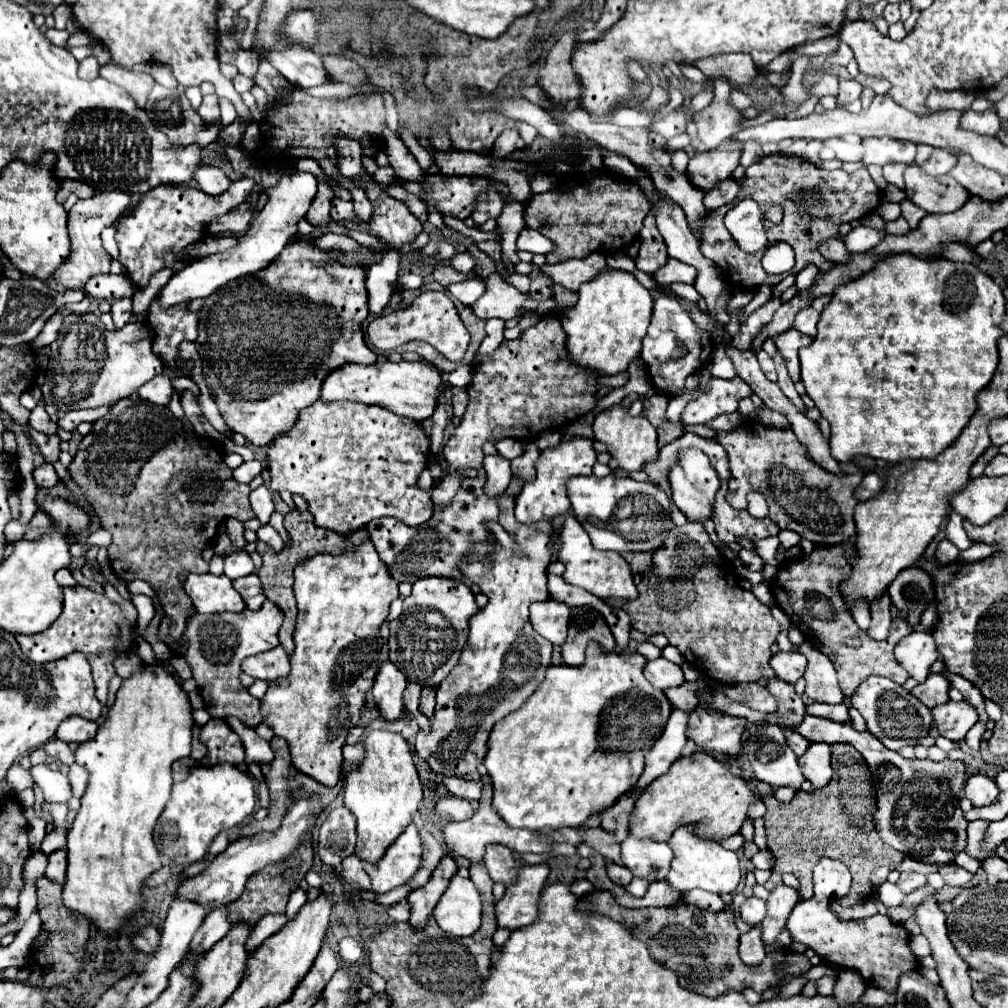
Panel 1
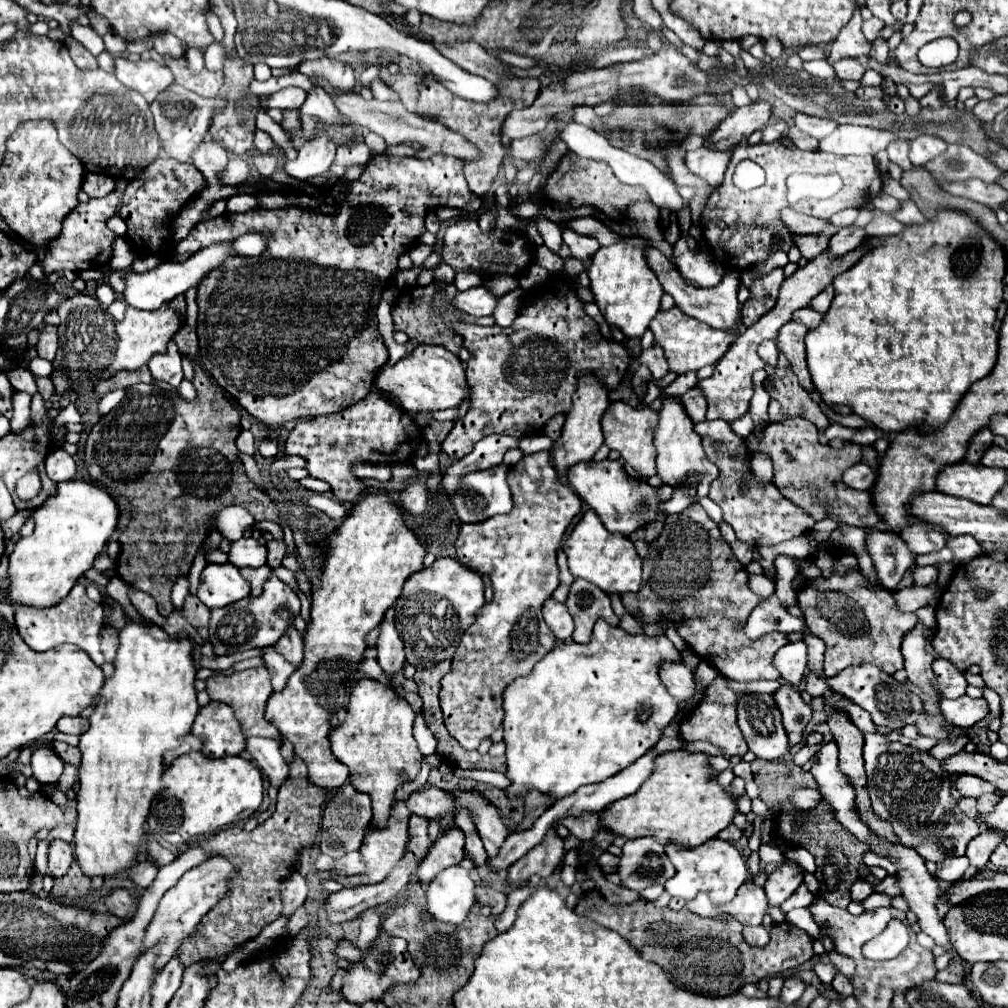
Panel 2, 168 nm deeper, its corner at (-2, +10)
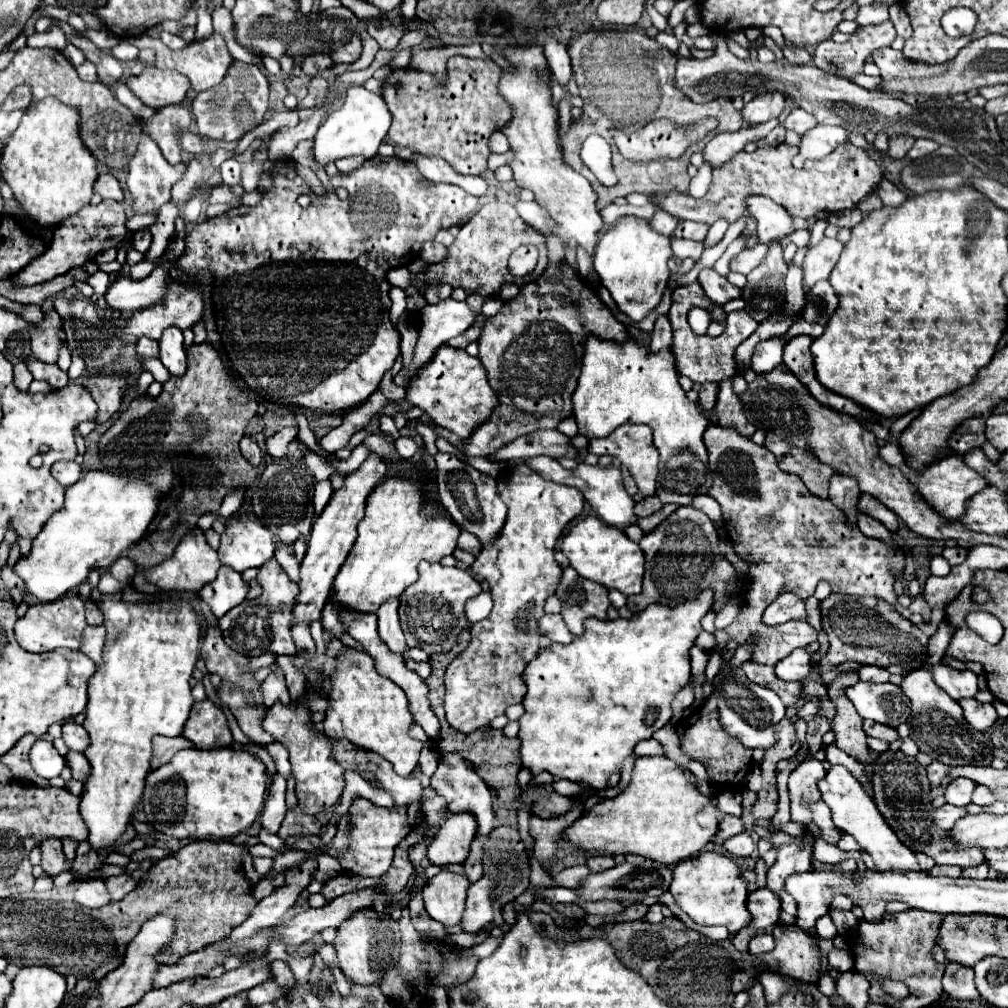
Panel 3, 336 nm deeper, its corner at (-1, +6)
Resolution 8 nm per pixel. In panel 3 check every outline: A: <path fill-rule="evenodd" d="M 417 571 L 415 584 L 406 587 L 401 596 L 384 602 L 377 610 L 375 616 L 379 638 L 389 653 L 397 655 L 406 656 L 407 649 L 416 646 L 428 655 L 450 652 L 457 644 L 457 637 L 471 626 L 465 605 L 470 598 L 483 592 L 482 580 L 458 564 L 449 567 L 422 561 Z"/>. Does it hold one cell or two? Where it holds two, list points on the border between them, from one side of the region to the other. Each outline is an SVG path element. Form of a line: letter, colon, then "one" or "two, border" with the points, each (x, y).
A: two, border (399, 597), (397, 609), (399, 626), (407, 648)

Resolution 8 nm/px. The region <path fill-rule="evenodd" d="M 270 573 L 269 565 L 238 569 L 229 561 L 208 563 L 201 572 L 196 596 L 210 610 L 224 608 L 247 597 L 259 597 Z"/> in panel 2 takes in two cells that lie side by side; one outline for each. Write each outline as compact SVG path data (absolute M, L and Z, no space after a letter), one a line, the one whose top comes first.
M229 561L224 564L208 563L200 576L196 596L210 610L224 608L250 597L249 582L240 573L240 569Z
M266 565L260 568L242 568L240 569L240 573L250 584L250 597L259 597L262 593L263 585L270 576L271 571L269 565Z

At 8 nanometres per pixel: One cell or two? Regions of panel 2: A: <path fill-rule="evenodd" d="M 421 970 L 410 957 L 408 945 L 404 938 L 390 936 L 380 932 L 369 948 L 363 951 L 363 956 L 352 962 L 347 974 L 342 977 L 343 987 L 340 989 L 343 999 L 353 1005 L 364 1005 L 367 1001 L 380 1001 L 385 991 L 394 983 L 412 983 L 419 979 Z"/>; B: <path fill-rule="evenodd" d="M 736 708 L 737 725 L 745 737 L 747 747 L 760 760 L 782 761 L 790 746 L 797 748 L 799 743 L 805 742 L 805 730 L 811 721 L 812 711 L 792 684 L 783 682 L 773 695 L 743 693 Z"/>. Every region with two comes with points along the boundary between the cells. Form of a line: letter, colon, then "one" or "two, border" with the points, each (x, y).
A: one
B: two, border (773, 695), (773, 701), (780, 712), (781, 723), (790, 745)

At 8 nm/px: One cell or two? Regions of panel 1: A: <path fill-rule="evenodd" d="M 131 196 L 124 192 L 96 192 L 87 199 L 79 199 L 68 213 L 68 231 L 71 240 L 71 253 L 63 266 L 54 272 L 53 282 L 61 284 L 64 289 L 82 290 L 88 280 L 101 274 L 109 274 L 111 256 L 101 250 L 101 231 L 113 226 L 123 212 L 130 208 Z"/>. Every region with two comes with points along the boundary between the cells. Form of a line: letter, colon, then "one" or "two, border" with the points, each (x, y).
A: one

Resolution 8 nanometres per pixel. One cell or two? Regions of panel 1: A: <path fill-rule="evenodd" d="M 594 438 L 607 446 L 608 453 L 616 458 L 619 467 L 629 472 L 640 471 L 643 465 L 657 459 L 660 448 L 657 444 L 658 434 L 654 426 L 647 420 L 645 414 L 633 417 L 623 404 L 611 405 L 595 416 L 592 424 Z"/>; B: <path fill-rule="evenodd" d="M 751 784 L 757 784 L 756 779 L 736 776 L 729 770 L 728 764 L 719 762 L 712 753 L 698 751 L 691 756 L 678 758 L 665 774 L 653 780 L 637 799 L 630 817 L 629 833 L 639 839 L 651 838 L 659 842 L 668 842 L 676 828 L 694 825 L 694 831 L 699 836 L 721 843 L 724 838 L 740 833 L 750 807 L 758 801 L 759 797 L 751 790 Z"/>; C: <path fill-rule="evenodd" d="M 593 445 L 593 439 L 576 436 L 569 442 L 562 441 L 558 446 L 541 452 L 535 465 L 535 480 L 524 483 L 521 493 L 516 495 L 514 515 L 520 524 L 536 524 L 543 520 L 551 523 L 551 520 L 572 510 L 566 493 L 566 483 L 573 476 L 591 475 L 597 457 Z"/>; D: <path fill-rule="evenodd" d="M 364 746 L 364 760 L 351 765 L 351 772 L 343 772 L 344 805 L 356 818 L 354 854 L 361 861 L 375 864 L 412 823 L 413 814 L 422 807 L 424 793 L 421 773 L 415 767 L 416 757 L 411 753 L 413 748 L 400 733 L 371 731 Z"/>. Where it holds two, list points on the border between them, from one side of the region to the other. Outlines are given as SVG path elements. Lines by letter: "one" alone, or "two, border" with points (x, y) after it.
A: one
B: one
C: one
D: one

